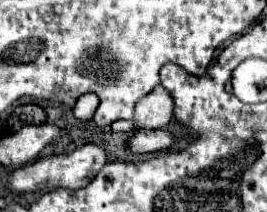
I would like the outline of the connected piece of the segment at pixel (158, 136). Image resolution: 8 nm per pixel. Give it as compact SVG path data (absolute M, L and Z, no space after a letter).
M136 129L136 133L126 141L128 151L132 155L156 153L172 149L176 143L176 135L170 129Z

